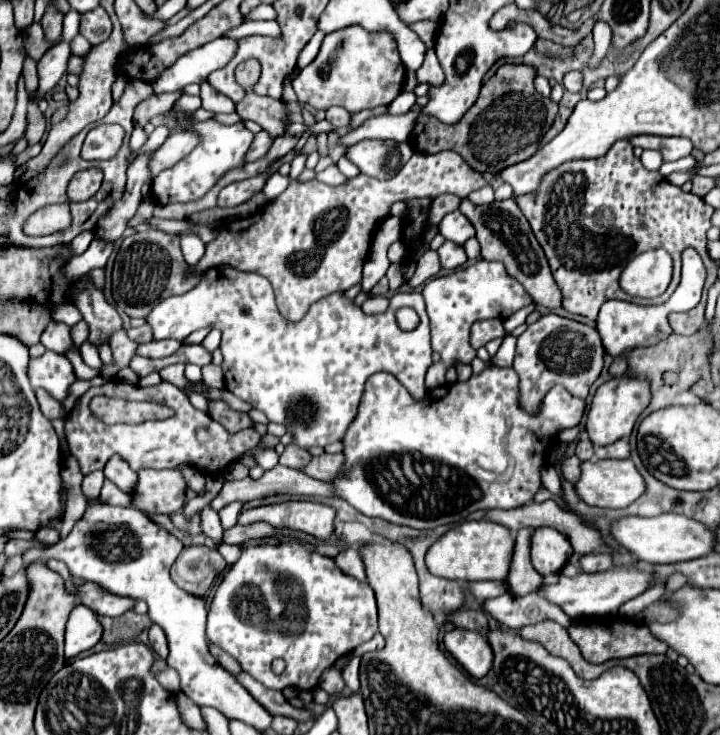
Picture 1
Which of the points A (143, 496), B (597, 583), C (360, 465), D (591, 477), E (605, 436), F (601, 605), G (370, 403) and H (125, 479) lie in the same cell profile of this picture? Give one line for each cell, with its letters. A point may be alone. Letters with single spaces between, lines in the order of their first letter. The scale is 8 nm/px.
A
B F
C G
D
E
H

